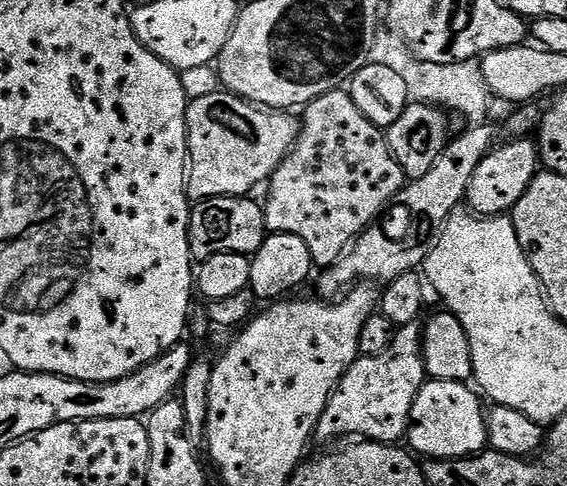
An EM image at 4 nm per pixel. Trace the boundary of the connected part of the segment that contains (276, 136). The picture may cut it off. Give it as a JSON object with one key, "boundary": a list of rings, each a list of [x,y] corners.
{"boundary":[[[216,90],[209,92],[206,96],[192,97],[189,100],[189,108],[185,112],[185,121],[189,131],[189,163],[187,165],[187,195],[190,201],[206,200],[216,196],[243,196],[248,197],[249,192],[256,184],[264,185],[272,177],[274,170],[281,165],[283,158],[293,149],[293,143],[297,141],[299,131],[299,120],[296,115],[285,110],[266,110],[256,104],[250,104],[248,100],[242,100],[239,96],[234,96],[231,92]]]}

